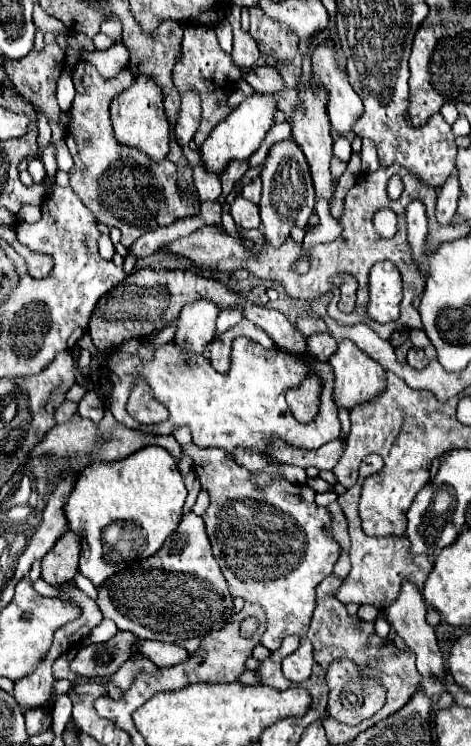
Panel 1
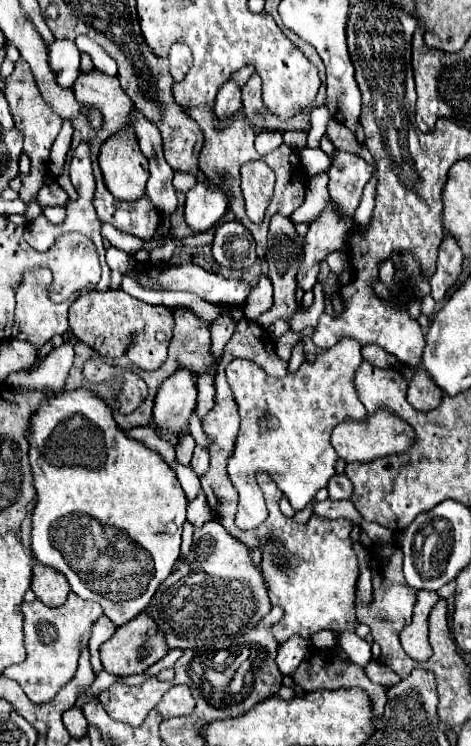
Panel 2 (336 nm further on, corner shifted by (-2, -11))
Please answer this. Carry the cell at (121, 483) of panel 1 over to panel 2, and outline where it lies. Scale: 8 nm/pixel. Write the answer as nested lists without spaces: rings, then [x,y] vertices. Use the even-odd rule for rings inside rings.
[[[79,388],[79,390],[65,390],[61,394],[53,394],[47,400],[43,400],[37,408],[37,412],[33,414],[33,418],[29,420],[29,430],[25,432],[25,438],[29,442],[29,462],[31,462],[31,472],[33,472],[33,486],[35,486],[35,506],[33,506],[33,514],[31,514],[31,522],[33,522],[33,530],[31,530],[31,550],[33,556],[39,564],[43,566],[51,566],[57,572],[65,574],[65,578],[71,584],[71,590],[83,598],[83,600],[95,600],[103,606],[105,616],[111,618],[113,624],[127,624],[129,620],[133,620],[137,614],[143,612],[143,608],[151,602],[153,594],[157,592],[157,588],[161,586],[161,582],[171,574],[177,558],[179,558],[179,546],[181,546],[181,532],[183,532],[183,522],[185,522],[185,508],[187,508],[187,496],[179,484],[179,480],[175,478],[175,472],[165,464],[165,460],[145,448],[143,442],[137,442],[129,436],[125,436],[125,432],[117,426],[117,422],[113,420],[113,410],[111,406],[99,398],[95,392],[87,390],[87,388]],[[83,438],[83,444],[79,442]],[[113,442],[117,442],[117,446],[113,446]],[[79,446],[83,446],[85,454],[79,456]]]

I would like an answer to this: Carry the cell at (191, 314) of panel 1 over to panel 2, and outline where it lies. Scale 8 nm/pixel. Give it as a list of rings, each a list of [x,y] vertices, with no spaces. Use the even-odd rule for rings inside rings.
[[[177,370],[171,378],[167,378],[153,406],[153,422],[157,434],[173,434],[177,436],[189,424],[189,416],[195,410],[197,386],[195,376],[191,372]]]

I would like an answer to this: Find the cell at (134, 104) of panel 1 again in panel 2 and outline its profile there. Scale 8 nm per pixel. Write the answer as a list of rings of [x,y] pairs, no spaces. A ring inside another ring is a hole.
[[[125,124],[125,128],[121,128],[119,132],[115,132],[113,136],[109,136],[99,152],[99,168],[103,172],[103,180],[105,186],[109,188],[109,192],[117,198],[117,200],[139,200],[141,196],[145,196],[145,184],[149,178],[149,166],[147,166],[147,158],[141,154],[135,132],[131,128],[131,124]]]

